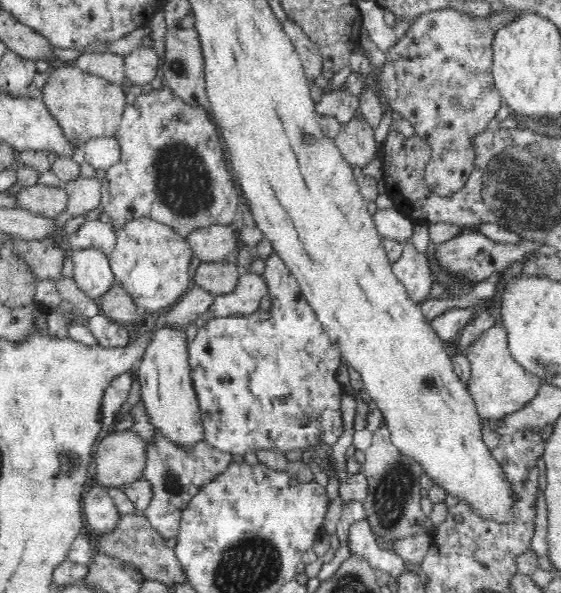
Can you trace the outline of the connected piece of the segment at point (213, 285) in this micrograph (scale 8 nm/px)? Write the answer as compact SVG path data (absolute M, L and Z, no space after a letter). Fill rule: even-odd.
M233 259L216 263L201 262L195 270L192 282L215 297L232 293L240 276L241 271Z

